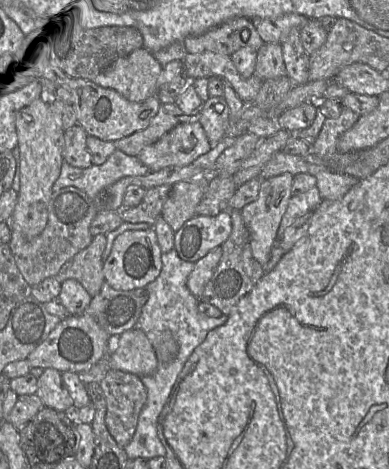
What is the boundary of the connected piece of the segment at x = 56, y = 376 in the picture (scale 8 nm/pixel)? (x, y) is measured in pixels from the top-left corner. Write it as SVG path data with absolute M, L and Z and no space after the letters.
M55 368L44 369L42 375L38 378L36 394L46 407L57 411L73 411L73 400L62 380L62 372Z

